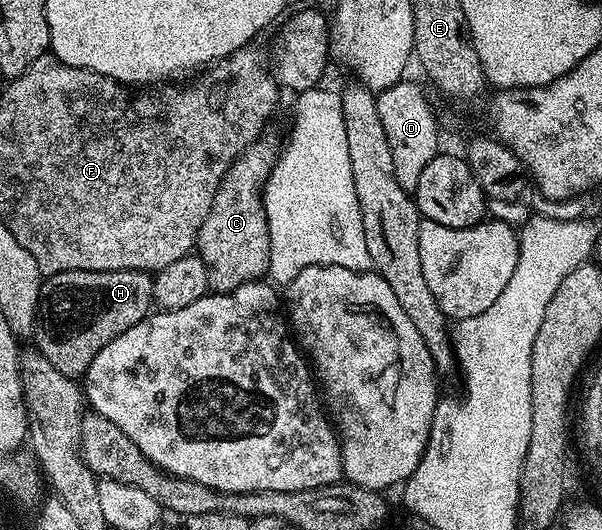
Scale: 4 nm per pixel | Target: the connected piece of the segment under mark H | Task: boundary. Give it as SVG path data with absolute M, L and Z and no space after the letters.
M62 270L60 274L45 276L41 283L40 298L37 303L35 348L43 357L50 359L50 363L54 363L54 367L62 375L73 379L83 378L94 355L98 355L98 351L106 347L110 339L118 339L122 331L130 331L134 323L149 316L154 305L152 279L151 272L142 270L98 271L97 273L92 270Z

